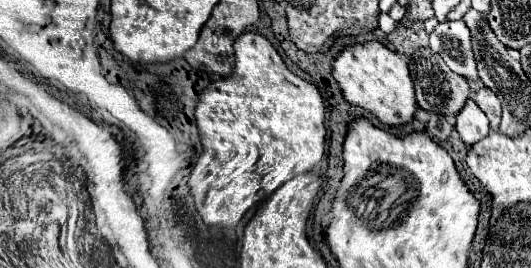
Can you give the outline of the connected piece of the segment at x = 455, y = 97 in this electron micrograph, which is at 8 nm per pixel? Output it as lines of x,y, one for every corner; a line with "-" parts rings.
423,48
417,50
415,54
411,54
409,60
409,70
411,70
411,78
415,84
415,92
417,92
417,104
433,114
451,114
455,116
465,102
469,100
469,84
463,76
455,74
453,70
449,70
449,66
443,62
443,58
439,54
435,54
431,48

